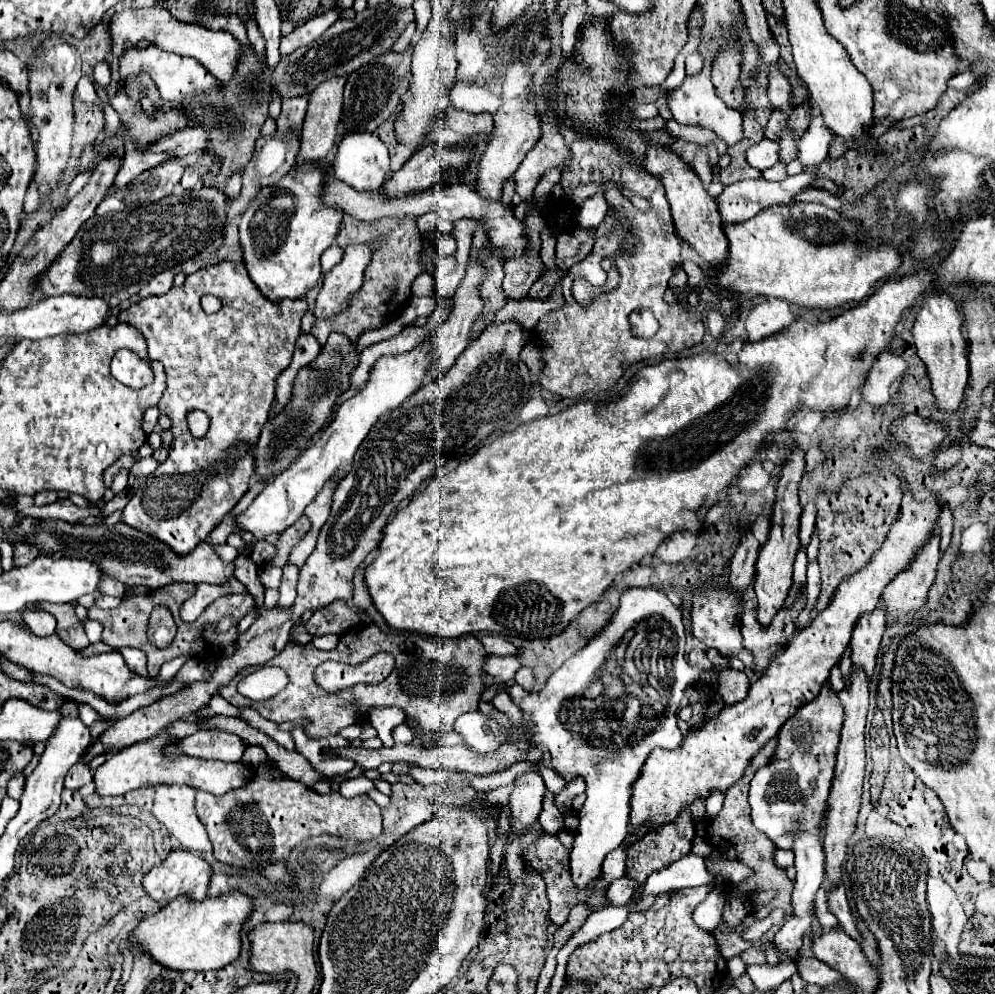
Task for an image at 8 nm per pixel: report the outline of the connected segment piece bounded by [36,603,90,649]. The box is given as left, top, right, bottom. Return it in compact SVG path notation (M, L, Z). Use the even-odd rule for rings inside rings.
M36 603L36 607L46 609L46 611L50 611L50 613L56 617L56 621L58 621L56 633L58 633L66 643L70 643L70 647L74 647L74 649L86 649L86 647L90 645L90 641L88 641L88 637L86 637L86 633L84 633L84 627L82 627L80 619L76 617L72 605Z

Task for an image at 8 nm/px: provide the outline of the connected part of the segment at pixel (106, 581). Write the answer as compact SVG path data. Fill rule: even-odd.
M104 575L104 577L102 577L102 583L98 583L98 591L100 591L102 595L112 595L112 597L122 599L126 587L124 587L118 579L112 579L112 577L106 577L106 575Z

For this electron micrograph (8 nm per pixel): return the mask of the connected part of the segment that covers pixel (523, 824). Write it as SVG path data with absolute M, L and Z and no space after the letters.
M536 771L522 773L514 779L514 787L510 793L510 809L514 813L512 825L516 833L512 841L518 841L526 831L530 831L530 825L538 821L544 793L546 793L544 781Z

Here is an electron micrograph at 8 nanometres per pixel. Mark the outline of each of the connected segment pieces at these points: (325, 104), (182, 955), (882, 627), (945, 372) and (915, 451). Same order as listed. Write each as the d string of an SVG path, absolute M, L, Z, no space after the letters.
M344 77L328 79L312 91L302 129L302 145L296 157L302 161L302 165L304 161L324 159L336 145L336 127L342 111L344 81Z
M228 891L222 895L206 897L204 901L182 895L168 903L160 913L146 917L132 933L128 949L140 947L150 953L158 963L176 971L210 971L222 969L238 959L242 949L240 931L244 921L254 911L254 899L240 891Z
M878 607L870 615L864 615L854 627L854 639L850 643L852 667L866 671L868 677L872 677L874 673L884 631L886 631L886 615L882 607Z
M944 293L926 297L924 305L916 315L912 335L918 349L918 357L926 363L926 371L938 407L946 413L954 413L962 405L964 389L968 385L968 355L966 355L966 339L962 337L962 315L952 303L952 299Z
M916 413L894 421L890 429L894 433L894 441L904 443L910 449L912 457L918 457L918 459L930 453L936 453L936 449L948 437L938 423L926 421Z

